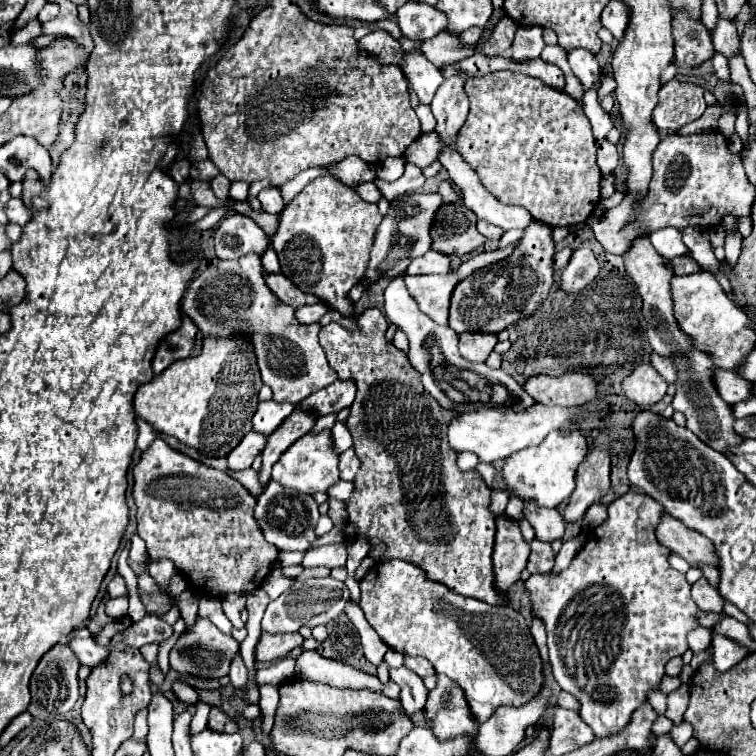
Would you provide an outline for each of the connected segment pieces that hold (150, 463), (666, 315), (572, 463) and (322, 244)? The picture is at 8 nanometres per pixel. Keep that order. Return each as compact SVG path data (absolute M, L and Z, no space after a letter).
M156 438L134 466L134 502L138 506L138 534L146 542L150 558L170 558L178 572L190 582L198 596L224 598L230 592L248 594L262 586L266 574L276 564L278 548L266 542L254 520L256 498L226 472L214 470L180 452L174 452L164 440Z
M638 236L632 246L628 248L628 252L624 254L624 262L626 262L626 272L628 276L636 282L638 292L642 296L642 312L644 318L648 322L648 342L654 348L654 352L658 352L660 356L672 356L678 368L678 382L676 382L676 396L672 400L672 408L682 412L688 420L686 428L692 430L704 444L708 444L710 448L718 450L718 452L726 452L728 446L736 446L742 442L740 436L736 436L732 424L734 424L734 416L732 416L732 408L730 404L726 404L712 382L712 368L716 368L716 364L712 362L712 358L700 350L694 350L690 344L690 338L678 328L674 316L672 316L672 294L670 294L670 278L674 276L670 268L664 266L664 256L660 256L654 246L650 244L648 236Z
M580 430L570 432L570 434L550 432L540 446L518 450L506 458L502 466L502 478L504 478L508 494L518 496L522 502L534 500L538 506L558 508L574 492L576 468L584 460L586 452L588 452L588 444Z
M324 174L314 178L280 214L280 228L272 238L272 246L278 254L282 274L288 276L304 294L314 294L328 302L342 316L352 316L354 306L348 300L348 292L366 270L374 230L380 222L382 214L378 212L378 206L364 202L350 186L342 184L336 176Z

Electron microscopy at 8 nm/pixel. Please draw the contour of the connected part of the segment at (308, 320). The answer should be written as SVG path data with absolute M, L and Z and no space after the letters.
M324 304L302 306L302 308L296 310L296 320L298 320L300 324L312 324L312 322L318 322L322 314L326 314L326 306L324 306Z

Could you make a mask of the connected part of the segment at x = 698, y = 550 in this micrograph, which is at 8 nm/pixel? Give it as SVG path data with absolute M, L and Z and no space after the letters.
M666 512L656 526L656 536L662 546L680 554L690 566L696 566L698 562L716 566L716 556L710 540L706 540L706 536L688 528L686 524L680 524L678 518L670 518Z

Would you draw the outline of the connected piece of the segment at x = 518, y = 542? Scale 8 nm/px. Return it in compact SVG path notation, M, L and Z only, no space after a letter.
M500 516L496 520L496 544L492 554L496 588L506 594L520 580L530 556L530 544L522 538L518 524Z

